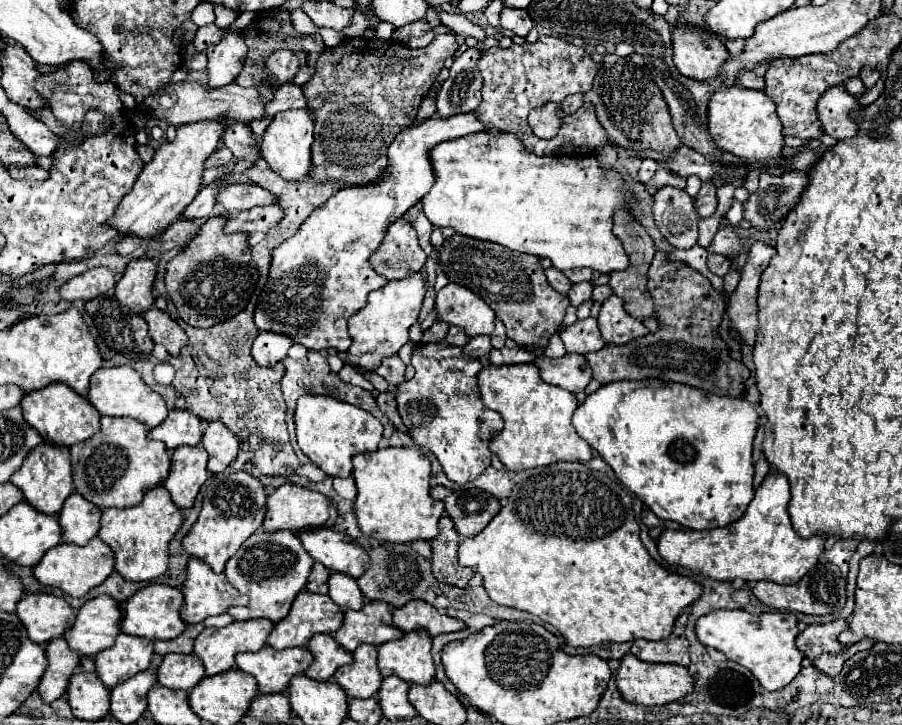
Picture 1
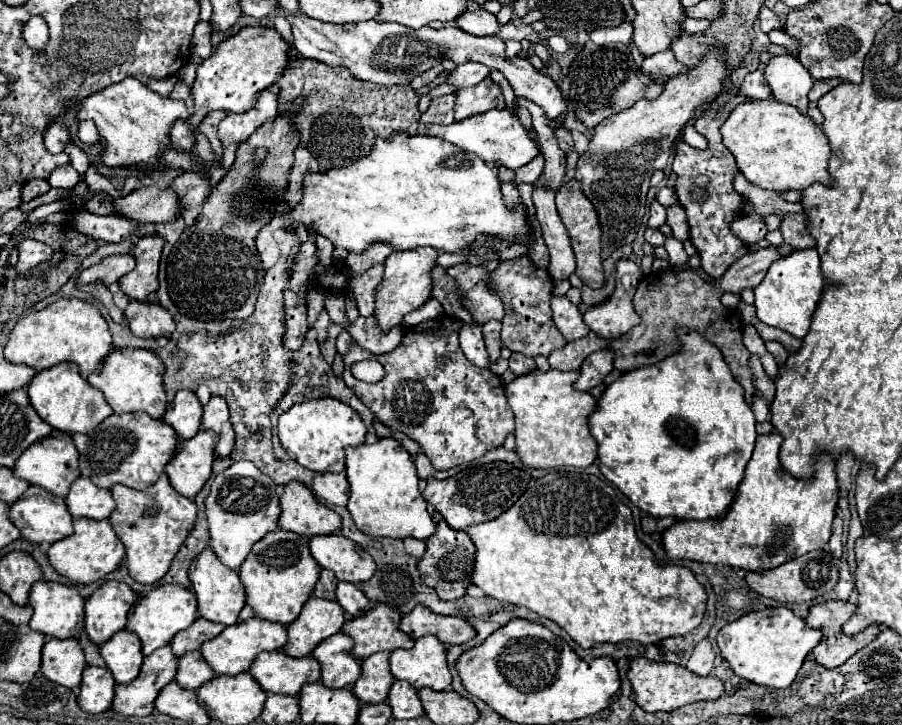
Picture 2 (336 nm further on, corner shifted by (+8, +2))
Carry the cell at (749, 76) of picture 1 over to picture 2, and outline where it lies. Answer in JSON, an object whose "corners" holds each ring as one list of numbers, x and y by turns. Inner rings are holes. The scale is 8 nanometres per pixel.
{"corners":[[762,69,758,71,752,71,744,77,742,85,740,85,740,91,738,91,742,97,748,97,748,99,770,99,772,97,772,91,764,79,764,73]]}

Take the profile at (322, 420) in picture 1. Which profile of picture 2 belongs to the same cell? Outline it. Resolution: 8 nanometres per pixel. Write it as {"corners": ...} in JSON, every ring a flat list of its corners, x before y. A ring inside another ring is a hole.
{"corners":[[310,399,292,405,286,413,280,415,278,437,282,447,302,467,316,473,344,471,344,449,364,443,366,425,356,411,338,399]]}

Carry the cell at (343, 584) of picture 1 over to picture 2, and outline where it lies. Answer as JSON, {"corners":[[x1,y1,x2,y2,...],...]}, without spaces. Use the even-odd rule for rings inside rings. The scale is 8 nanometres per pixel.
{"corners":[[340,581,338,589,336,589,336,601,342,605,342,609,346,613,350,613,352,617,356,615,364,615,368,611,370,601,364,597,364,593,348,581]]}

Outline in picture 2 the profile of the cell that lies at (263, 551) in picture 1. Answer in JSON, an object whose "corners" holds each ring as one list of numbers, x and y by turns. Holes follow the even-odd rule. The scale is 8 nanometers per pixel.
{"corners":[[276,529,252,545,246,561,238,569,238,575,246,589,246,605,254,609,256,617,288,625,298,617,302,605,310,599,320,567,310,555,306,537]]}

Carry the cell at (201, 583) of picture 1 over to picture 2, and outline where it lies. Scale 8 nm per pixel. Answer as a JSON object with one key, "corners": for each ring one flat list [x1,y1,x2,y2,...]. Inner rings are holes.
{"corners":[[210,549,200,553,200,557,196,557,196,561,192,561,188,573,190,573,192,589,194,589,196,599,198,599,198,613,204,619,208,619,208,621,216,621,216,623,224,623,224,625,234,625,236,619,238,619,240,609,246,605,244,587,240,583,238,573,228,569,228,567,224,567]]}

